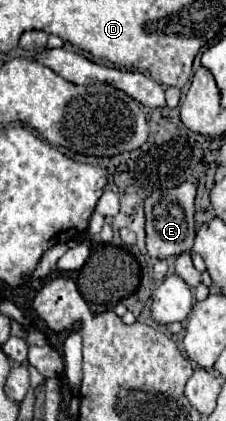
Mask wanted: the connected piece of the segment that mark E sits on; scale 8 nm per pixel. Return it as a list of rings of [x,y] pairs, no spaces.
[[[184,182],[178,188],[152,194],[146,198],[146,250],[152,258],[166,260],[178,256],[180,252],[190,252],[196,228],[194,228],[194,196],[196,186],[192,182]]]

